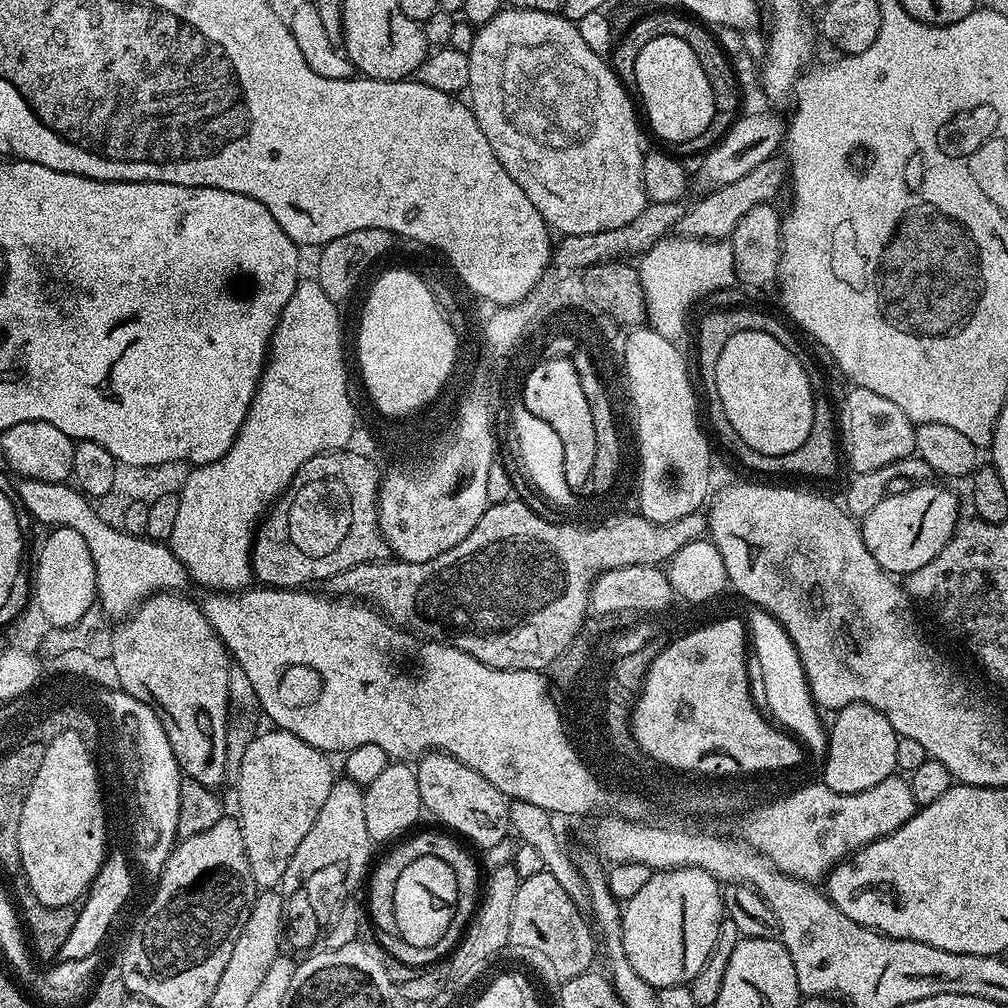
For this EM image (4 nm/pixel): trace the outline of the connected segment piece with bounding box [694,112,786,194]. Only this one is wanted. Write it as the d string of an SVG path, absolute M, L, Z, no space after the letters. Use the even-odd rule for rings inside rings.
M752 112L749 116L743 116L733 120L732 127L723 133L724 137L701 158L700 165L696 168L696 176L694 172L694 188L696 184L697 193L711 192L712 189L721 188L730 182L738 182L738 178L750 174L750 170L754 170L754 166L762 166L762 162L766 162L771 156L775 156L781 151L786 140L786 124L783 119L780 121L772 112Z

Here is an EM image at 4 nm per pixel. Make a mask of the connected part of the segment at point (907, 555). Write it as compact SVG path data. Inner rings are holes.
M940 482L913 483L906 494L885 495L874 510L862 517L860 533L866 542L866 550L870 550L870 554L874 554L874 562L878 562L878 566L893 577L904 578L909 572L922 570L922 566L926 566L926 562L930 562L930 558L946 546L961 519L960 504L955 494L936 483Z

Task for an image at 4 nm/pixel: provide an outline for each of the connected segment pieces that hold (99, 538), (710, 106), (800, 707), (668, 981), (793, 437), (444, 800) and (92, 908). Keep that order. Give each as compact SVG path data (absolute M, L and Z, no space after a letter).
M21 479L16 484L16 496L37 525L48 524L49 529L73 528L82 534L82 538L86 538L86 546L90 546L90 558L94 558L98 603L109 618L127 616L140 601L155 596L157 592L189 587L188 571L182 562L178 562L167 543L128 535L119 527L108 525L96 515L95 503L71 483Z
M671 35L646 42L638 54L634 74L634 88L640 91L643 115L644 112L648 115L648 124L658 139L668 144L677 140L684 144L713 126L718 92L710 78L706 78L706 70L689 41Z
M752 610L752 613L746 616L746 632L750 637L751 651L762 666L767 711L771 719L795 736L811 755L813 752L817 758L823 757L828 751L828 737L825 728L820 725L818 705L812 698L804 667L798 658L798 650L794 650L794 642L786 634L783 626L777 622L775 616L763 610Z
M656 870L634 898L623 901L620 917L626 958L652 988L689 985L694 974L706 966L706 958L710 958L710 950L718 942L720 923L726 919L722 885L706 870Z
M758 330L734 334L722 346L714 377L720 408L725 422L732 427L731 435L746 442L758 454L790 454L810 434L816 400L812 396L812 379L808 377L805 361L800 358L797 353L786 350L778 338Z
M439 750L425 752L419 757L415 769L423 811L437 816L445 824L441 824L445 829L459 834L465 841L473 840L480 848L496 848L510 836L509 797L486 782L478 770Z
M109 851L104 858L104 865L98 870L96 877L92 879L86 895L80 905L78 922L71 927L66 942L63 943L59 953L59 959L64 962L85 962L100 948L100 943L108 936L116 915L124 908L132 892L132 868L133 865L120 852Z

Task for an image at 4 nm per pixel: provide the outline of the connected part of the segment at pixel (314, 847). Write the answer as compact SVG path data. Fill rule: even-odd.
M347 778L337 779L332 785L326 802L319 811L317 820L305 838L299 843L294 856L290 858L289 865L292 872L300 872L300 862L318 864L318 850L322 848L322 860L328 860L326 864L332 864L332 860L340 860L340 856L348 856L348 852L360 852L360 848L374 848L370 834L366 834L366 813L364 810L364 788ZM330 848L334 848L334 854L330 854Z

